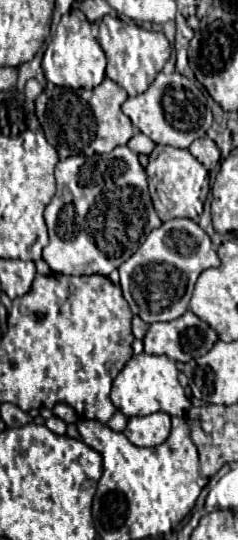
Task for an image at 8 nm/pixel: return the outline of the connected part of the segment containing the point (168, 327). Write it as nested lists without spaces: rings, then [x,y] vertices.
[[[187,311],[175,321],[149,325],[143,345],[149,355],[167,355],[173,361],[187,363],[211,351],[217,341],[217,333],[195,313]]]

